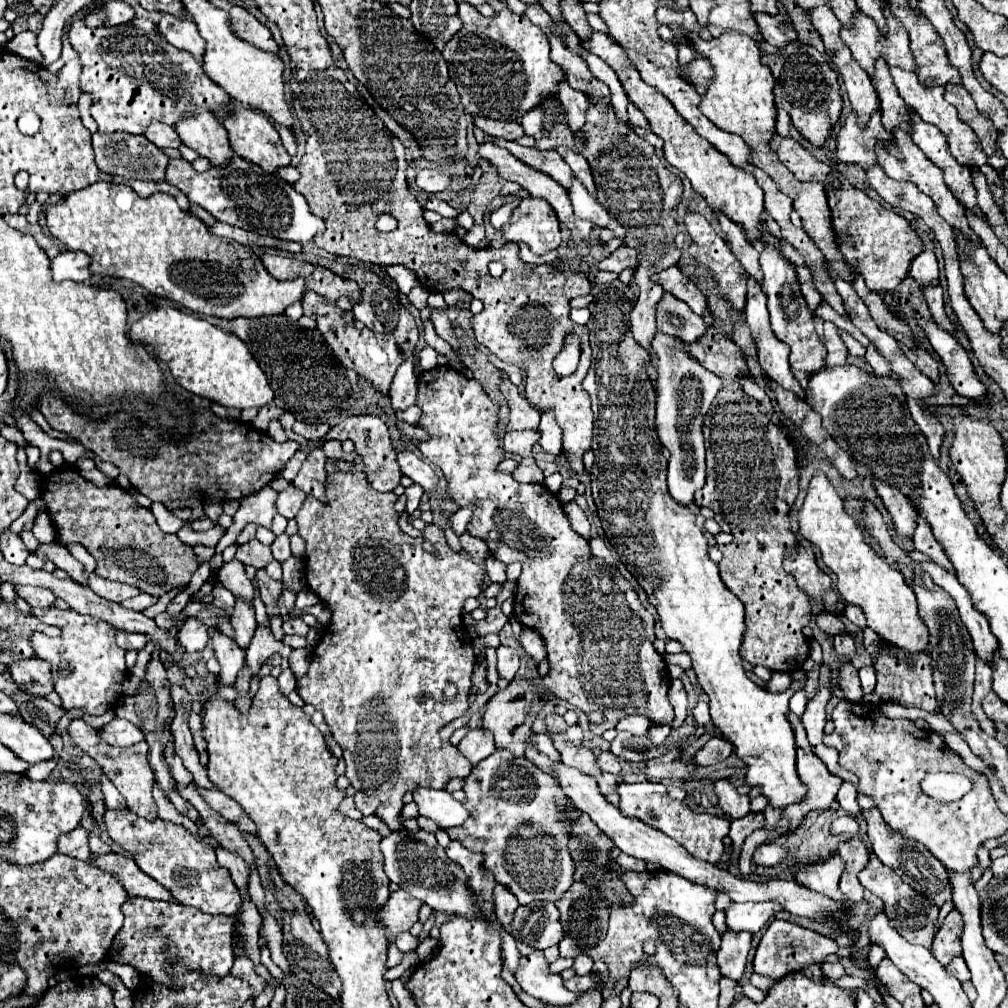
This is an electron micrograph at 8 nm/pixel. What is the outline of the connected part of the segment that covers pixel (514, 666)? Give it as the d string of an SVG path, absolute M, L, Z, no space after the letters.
M507 646L497 648L497 672L501 678L511 682L519 670L519 652Z

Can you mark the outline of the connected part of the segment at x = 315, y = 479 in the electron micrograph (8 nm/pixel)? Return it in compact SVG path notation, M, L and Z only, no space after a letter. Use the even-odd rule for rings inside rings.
M321 446L317 450L309 452L307 460L303 462L301 470L297 472L297 476L293 480L293 486L297 486L299 490L303 490L307 494L313 494L315 498L323 500L323 496L325 496L323 486L325 486L325 476L327 476L325 460L327 460L327 456L323 454Z

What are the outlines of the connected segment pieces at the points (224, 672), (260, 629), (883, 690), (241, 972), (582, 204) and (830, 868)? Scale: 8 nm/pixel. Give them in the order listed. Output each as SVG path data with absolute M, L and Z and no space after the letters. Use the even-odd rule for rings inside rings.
M225 634L213 636L213 650L221 666L219 682L225 686L233 686L239 670L245 666L245 652L241 648L235 648L235 642Z
M269 624L257 626L255 636L247 648L247 668L251 670L251 676L257 676L261 670L261 664L267 662L271 654L278 654L282 658L288 658L291 654L291 647L277 642L269 630Z
M879 640L879 652L875 656L873 666L875 666L875 674L877 674L875 694L881 698L881 702L917 706L917 708L923 708L929 712L937 712L937 698L935 698L935 690L933 690L929 652L925 652L925 650L907 652L893 644L885 644L885 640Z
M247 956L235 958L230 973L235 977L242 978L249 982L253 989L252 1000L254 1000L262 992L263 988L265 988L263 979L256 974L254 971L254 964Z
M573 176L571 186L569 186L569 198L573 202L573 212L575 212L577 218L589 220L589 222L593 222L593 224L597 224L601 228L611 228L615 232L615 236L621 238L623 244L625 244L623 228L619 228L619 224L615 224L615 220L611 220L607 210L597 202L595 196L589 194L589 190L575 176Z
M835 854L831 856L829 860L823 860L823 862L817 862L805 870L799 870L795 872L795 880L803 886L807 886L809 890L815 890L815 892L821 892L829 898L835 898L835 900L845 900L845 896L839 892L839 878L843 874L843 860Z

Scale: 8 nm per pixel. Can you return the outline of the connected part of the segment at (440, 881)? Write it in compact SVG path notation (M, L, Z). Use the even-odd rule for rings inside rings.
M391 832L381 840L381 852L385 856L385 874L389 876L391 882L399 884L405 892L409 892L413 898L425 902L437 912L445 912L449 916L463 916L469 920L475 918L485 918L491 928L497 928L501 934L501 954L503 954L503 964L509 972L515 972L519 968L519 960L523 958L519 948L515 946L513 936L503 928L503 924L495 916L495 904L493 900L483 900L479 894L475 894L469 884L463 868L453 862L447 854L445 848L441 848L435 840L435 834L429 832Z

